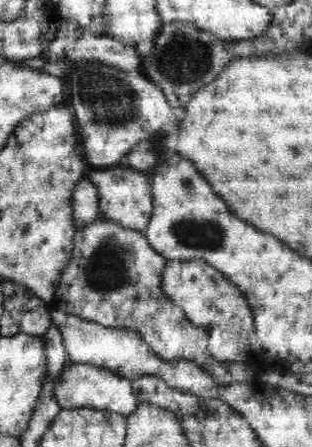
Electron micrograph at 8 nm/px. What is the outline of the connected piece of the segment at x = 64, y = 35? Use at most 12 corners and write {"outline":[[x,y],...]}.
{"outline":[[60,24],[41,58],[141,70],[136,44]]}

